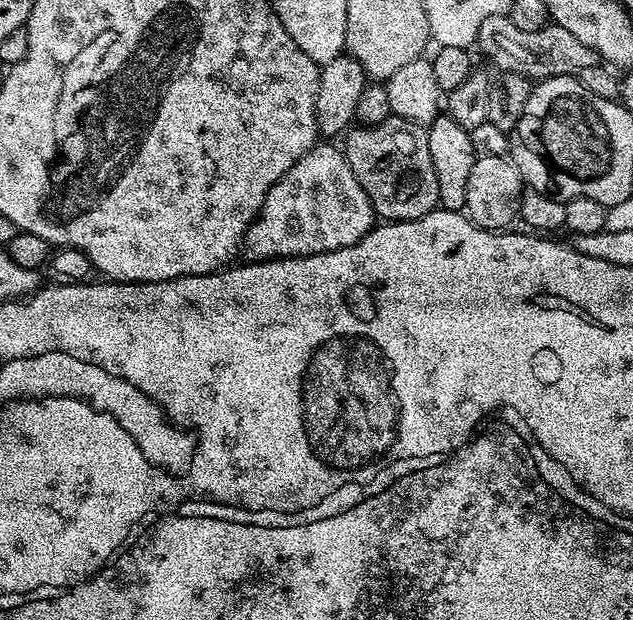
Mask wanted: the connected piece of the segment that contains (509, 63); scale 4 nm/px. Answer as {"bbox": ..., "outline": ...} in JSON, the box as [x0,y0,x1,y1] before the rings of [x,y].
{"bbox":[476,16,599,79],"outline":[[[509,16],[489,17],[478,29],[476,49],[479,49],[492,64],[495,70],[504,73],[522,73],[531,79],[543,77],[568,77],[584,71],[584,67],[599,64],[598,53],[588,43],[580,43],[572,31],[564,31],[564,27],[547,23],[543,29],[529,33],[520,31]]]}

